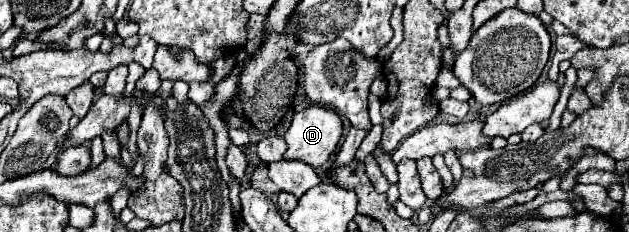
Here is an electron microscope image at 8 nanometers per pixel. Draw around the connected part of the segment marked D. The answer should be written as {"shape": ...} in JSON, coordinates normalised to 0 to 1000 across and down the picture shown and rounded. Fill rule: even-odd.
{"shape":[[[496,453],[483,478],[467,487],[458,565],[452,573],[452,608],[458,616],[458,651],[452,659],[452,685],[471,685],[471,694],[483,694],[496,720],[512,720],[525,694],[525,668],[534,651],[534,625],[544,591],[544,522],[537,504],[534,478],[518,470],[518,461],[506,461]]]}

